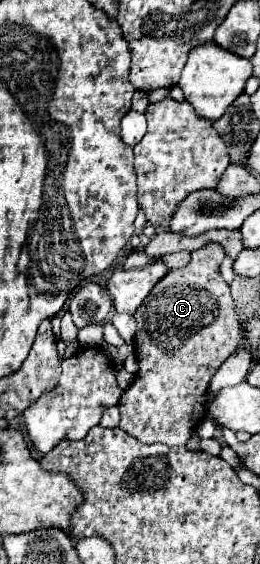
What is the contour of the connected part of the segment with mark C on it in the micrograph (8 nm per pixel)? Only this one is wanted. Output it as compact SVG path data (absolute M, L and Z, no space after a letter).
M208 243L204 249L192 253L192 261L182 269L172 269L166 279L158 281L150 295L144 299L142 307L134 311L138 323L136 331L136 359L138 373L134 383L120 397L120 429L136 437L138 441L152 445L164 443L170 447L184 447L192 437L206 411L206 389L212 375L220 365L238 349L242 339L242 327L236 315L234 301L230 297L230 287L220 275L220 263L226 257L224 249L218 243Z

